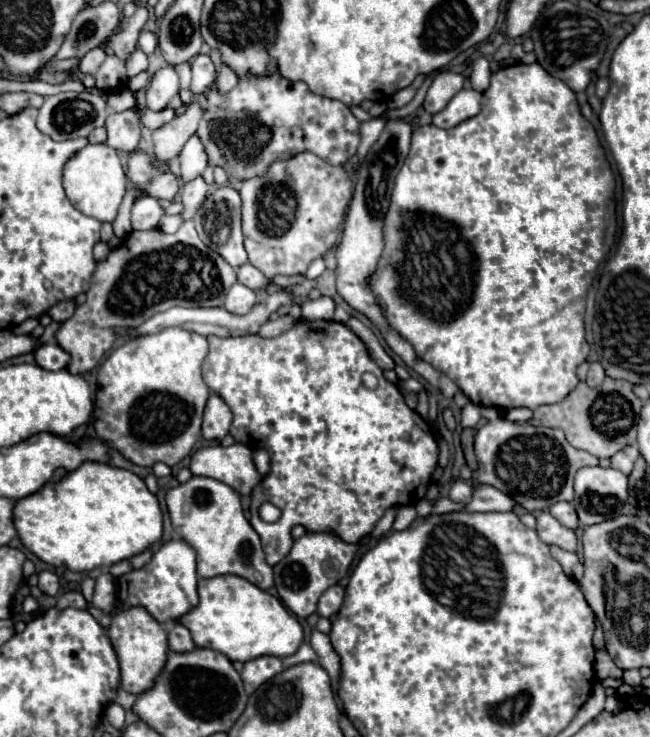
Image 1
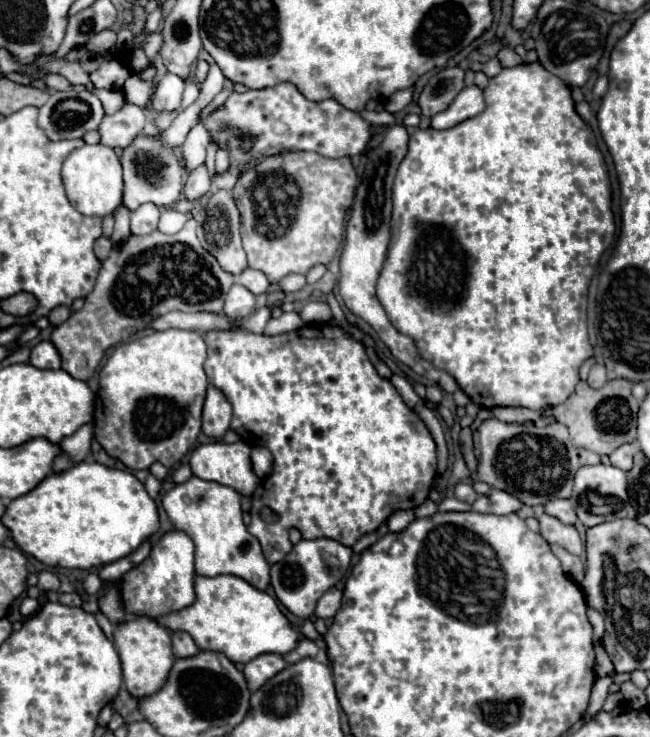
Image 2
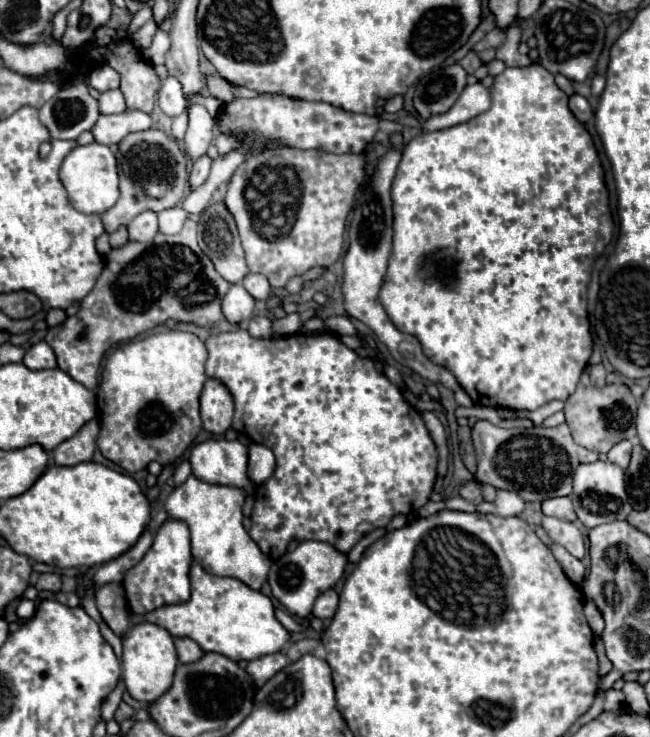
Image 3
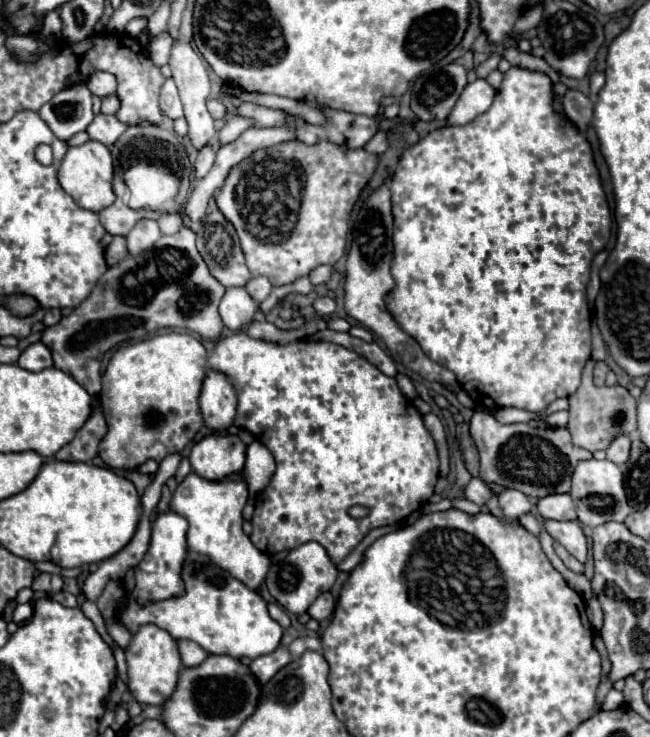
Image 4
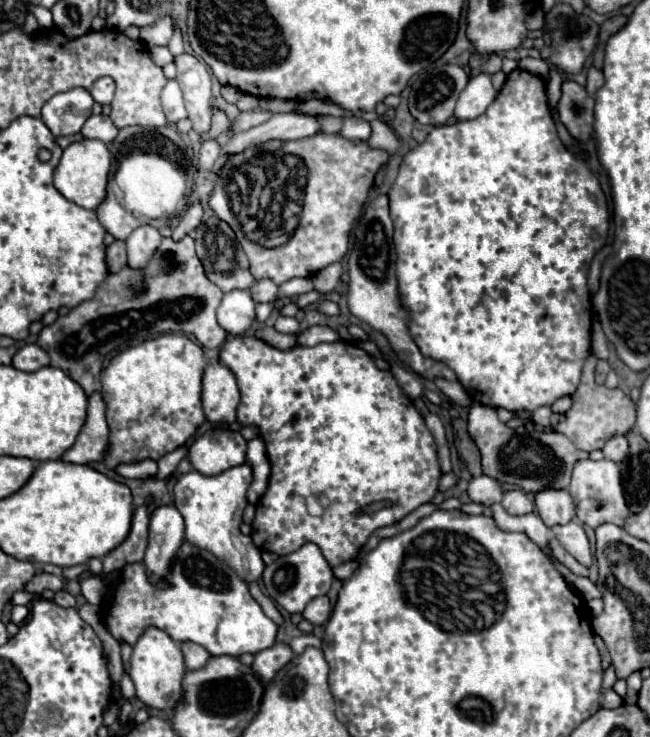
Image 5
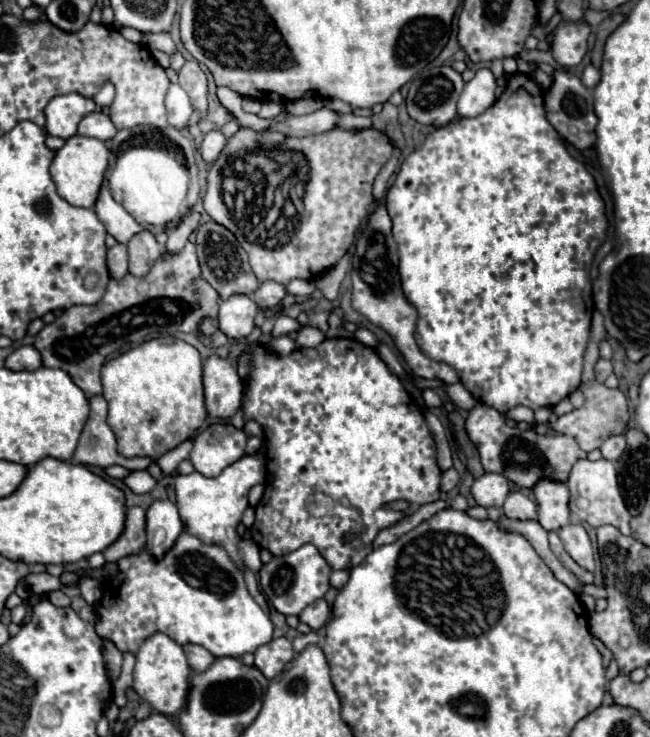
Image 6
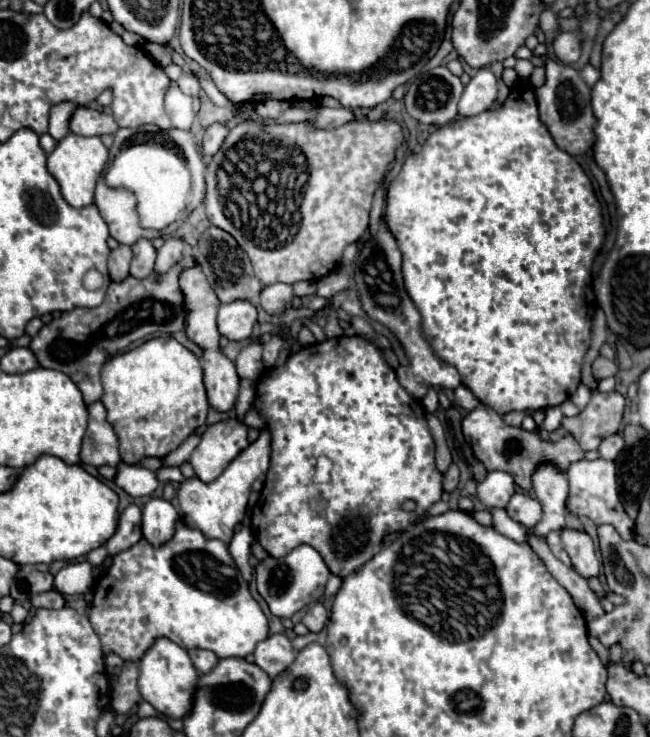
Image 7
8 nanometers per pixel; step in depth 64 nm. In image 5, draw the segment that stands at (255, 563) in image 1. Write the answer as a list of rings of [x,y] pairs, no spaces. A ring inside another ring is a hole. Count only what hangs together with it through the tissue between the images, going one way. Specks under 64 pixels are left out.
[[[248,464],[230,468],[218,476],[202,476],[192,470],[178,476],[174,486],[174,506],[186,520],[186,540],[196,546],[212,552],[220,562],[228,564],[244,582],[260,580],[264,572],[264,562],[260,550],[250,538],[240,532],[242,512],[246,508],[246,490],[252,482],[252,468]]]

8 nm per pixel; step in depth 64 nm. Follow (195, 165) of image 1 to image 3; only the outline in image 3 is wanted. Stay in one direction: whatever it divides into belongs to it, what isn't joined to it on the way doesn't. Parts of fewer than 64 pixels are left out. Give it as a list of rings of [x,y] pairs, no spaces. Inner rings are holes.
[[[190,106],[190,124],[188,124],[188,132],[184,138],[184,150],[188,154],[188,158],[192,162],[196,162],[200,156],[206,154],[212,136],[214,136],[214,118],[208,114],[208,110],[204,106]]]

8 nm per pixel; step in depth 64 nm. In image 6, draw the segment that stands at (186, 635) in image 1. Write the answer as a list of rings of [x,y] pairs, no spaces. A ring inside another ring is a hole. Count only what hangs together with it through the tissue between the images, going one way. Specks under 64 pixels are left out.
[[[184,644],[184,652],[186,652],[188,664],[194,672],[204,672],[204,668],[208,668],[208,664],[212,664],[212,660],[214,660],[214,656],[198,644]]]

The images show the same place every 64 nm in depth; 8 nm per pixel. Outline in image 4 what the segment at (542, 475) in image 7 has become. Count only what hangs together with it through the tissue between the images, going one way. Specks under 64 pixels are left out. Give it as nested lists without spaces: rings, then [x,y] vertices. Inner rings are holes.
[[[552,494],[538,500],[538,510],[542,518],[554,518],[554,520],[576,520],[574,502],[568,494]]]

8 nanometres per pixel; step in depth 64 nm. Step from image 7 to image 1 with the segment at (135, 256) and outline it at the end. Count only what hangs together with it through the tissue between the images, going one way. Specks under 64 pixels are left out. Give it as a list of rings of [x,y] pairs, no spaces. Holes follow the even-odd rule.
[[[142,194],[132,206],[132,228],[134,230],[152,230],[158,226],[164,208],[160,202],[148,194]]]

